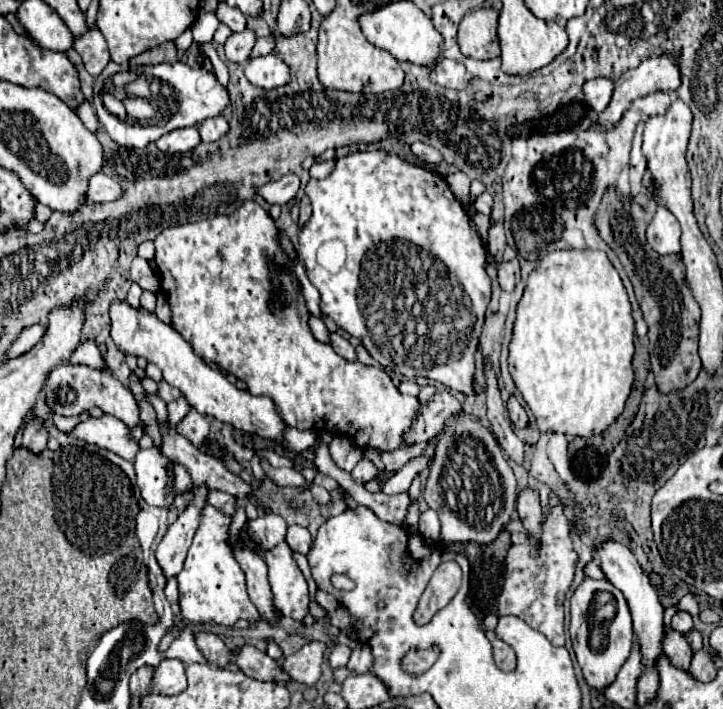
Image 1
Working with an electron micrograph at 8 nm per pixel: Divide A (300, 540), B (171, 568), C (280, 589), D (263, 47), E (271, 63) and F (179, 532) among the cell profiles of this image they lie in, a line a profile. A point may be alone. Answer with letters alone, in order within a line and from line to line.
A
B F
C
D
E

